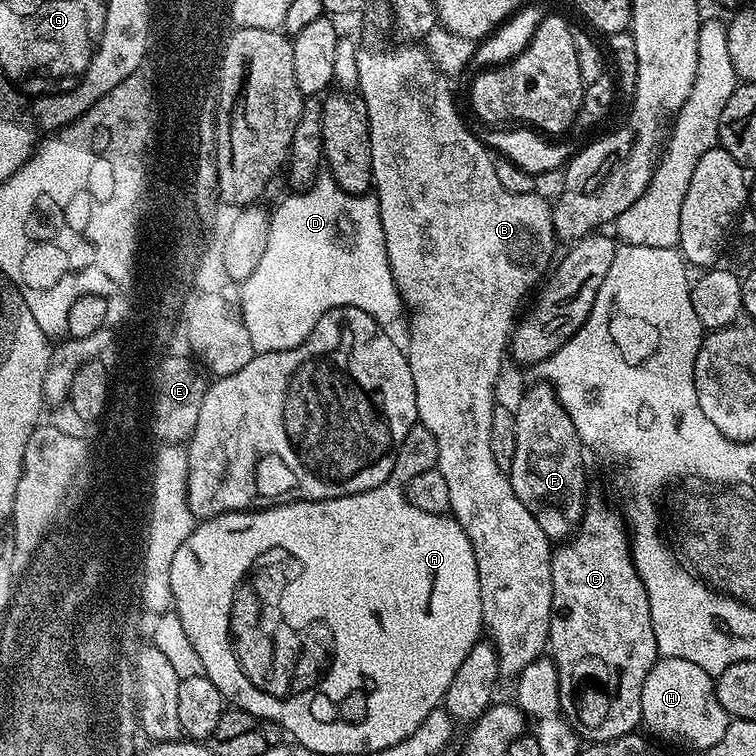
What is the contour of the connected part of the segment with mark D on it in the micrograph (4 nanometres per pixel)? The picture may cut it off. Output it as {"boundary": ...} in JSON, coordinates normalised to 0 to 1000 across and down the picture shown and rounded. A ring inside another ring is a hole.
{"boundary":[[[437,230],[422,231],[413,243],[405,250],[389,254],[389,258],[373,266],[370,272],[358,282],[358,296],[356,319],[352,320],[352,332],[347,336],[347,344],[336,361],[323,372],[319,380],[319,410],[323,429],[329,439],[329,447],[335,455],[337,467],[345,466],[372,466],[378,462],[388,462],[394,458],[414,439],[415,431],[421,423],[440,407],[452,405],[468,405],[471,409],[483,410],[501,429],[515,430],[515,423],[524,419],[529,407],[533,406],[533,398],[529,396],[529,388],[520,373],[520,360],[516,357],[515,341],[509,328],[509,307],[505,304],[503,270],[496,258],[483,257],[480,259],[468,259],[452,251],[443,237]]]}

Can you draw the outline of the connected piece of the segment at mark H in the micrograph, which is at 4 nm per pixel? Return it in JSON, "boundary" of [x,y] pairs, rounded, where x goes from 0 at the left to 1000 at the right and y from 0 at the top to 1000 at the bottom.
{"boundary":[[[874,869],[861,884],[849,907],[848,954],[862,970],[889,979],[894,984],[918,989],[922,995],[930,995],[939,987],[944,987],[960,971],[968,954],[968,950],[952,934],[944,909],[943,893],[929,885],[929,881],[922,881],[918,876],[902,870]]]}

